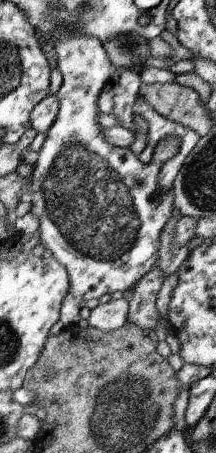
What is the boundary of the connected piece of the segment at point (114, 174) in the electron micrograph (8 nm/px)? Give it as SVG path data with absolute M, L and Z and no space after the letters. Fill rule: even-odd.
M78 31L54 34L53 37L55 38L54 51L56 53L56 69L60 71L62 81L58 91L55 93L56 99L58 100L58 113L55 115L52 125L45 131L43 143L37 154L33 157L32 175L29 179L29 185L27 186L27 199L31 202L29 212L32 213L32 215L36 215L36 219L38 219L38 229L36 233L40 239L40 243L50 250L50 255L52 255L55 260L58 260L60 265L63 265L64 269L66 269L66 273L68 273L69 288L67 294L64 295L64 299L62 299L59 309L59 320L64 326L69 326L72 324L81 324L80 316L78 316L80 313L78 311L82 309L86 301L99 299L102 295L112 295L112 293L116 293L116 291L120 291L121 293L125 290L128 291L128 289L134 287L148 271L152 271L152 269L157 266L156 260L158 259L158 247L160 246L160 231L170 218L170 211L173 209L173 206L172 196L169 194L169 191L166 193L160 191L160 195L158 195L158 179L156 179L156 177L160 165L178 153L178 139L172 139L172 137L162 139L162 141L154 147L150 163L146 164L140 163L140 160L130 152L129 148L124 149L120 146L112 145L108 143L108 141L104 141L102 127L100 127L98 123L99 115L96 101L98 101L100 89L104 87L104 83L108 81L108 77L110 77L112 72L112 65L108 56L104 53L104 48L98 39L94 39L92 36L82 35Z

